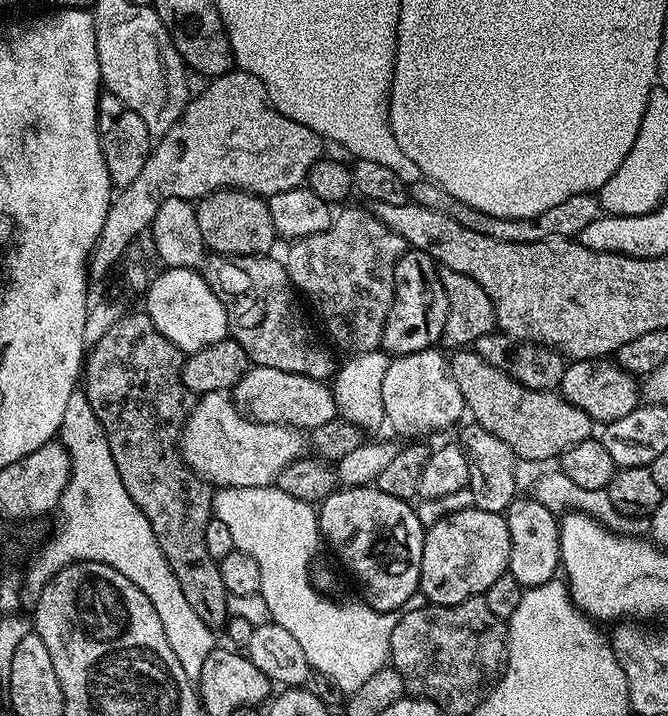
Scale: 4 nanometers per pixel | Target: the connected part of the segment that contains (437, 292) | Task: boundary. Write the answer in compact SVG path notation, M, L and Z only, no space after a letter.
M405 251L396 267L396 293L384 327L383 351L397 357L439 345L447 314L446 290L439 281L436 261L425 252Z

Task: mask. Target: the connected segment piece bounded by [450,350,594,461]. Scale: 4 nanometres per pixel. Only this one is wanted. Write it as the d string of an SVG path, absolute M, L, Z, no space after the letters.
M460 350L451 357L452 376L458 382L458 390L462 390L462 398L467 415L477 424L481 424L494 438L502 438L510 450L521 460L552 460L563 456L566 450L578 446L578 442L593 439L594 422L586 414L586 410L578 410L559 391L539 392L522 386L515 378L500 368L490 366L472 350Z

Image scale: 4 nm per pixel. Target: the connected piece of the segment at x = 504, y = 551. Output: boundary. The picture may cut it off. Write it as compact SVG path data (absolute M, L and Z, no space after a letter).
M473 506L466 511L458 511L446 519L439 520L425 533L419 593L422 596L424 594L429 599L427 601L434 606L457 605L458 602L483 595L492 583L507 573L509 550L509 527L506 526L503 513L482 511L481 508Z

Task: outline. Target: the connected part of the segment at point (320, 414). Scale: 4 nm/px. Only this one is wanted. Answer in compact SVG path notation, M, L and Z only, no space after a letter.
M249 367L248 373L231 389L230 395L244 415L264 424L288 424L291 428L315 430L338 416L338 397L325 381L290 374L286 370Z

